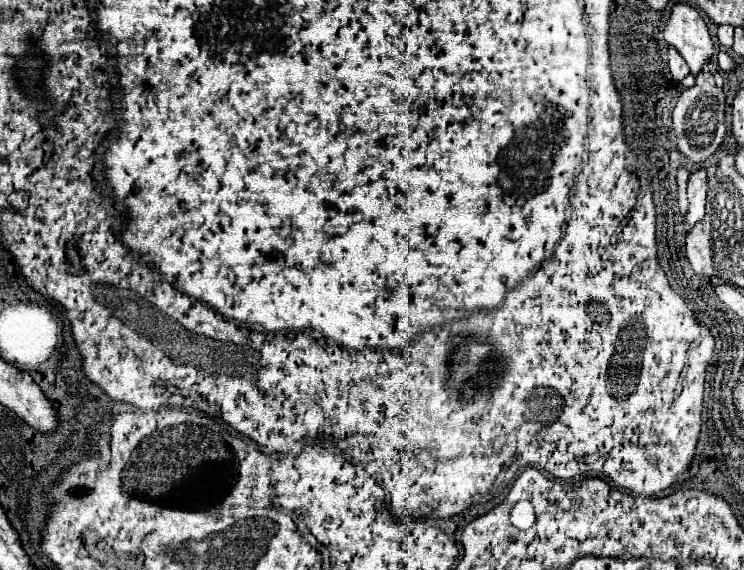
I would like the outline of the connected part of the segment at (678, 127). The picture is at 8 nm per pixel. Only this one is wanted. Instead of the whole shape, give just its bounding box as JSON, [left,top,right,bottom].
[672,64,726,164]

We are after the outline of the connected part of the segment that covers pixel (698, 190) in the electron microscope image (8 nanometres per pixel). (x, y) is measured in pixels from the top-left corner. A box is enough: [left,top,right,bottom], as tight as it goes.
[686,172,706,226]

